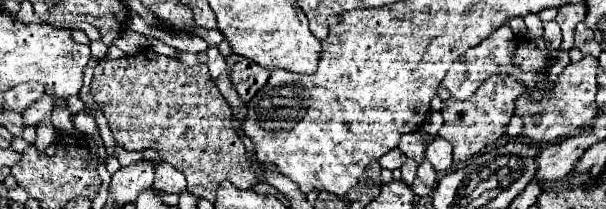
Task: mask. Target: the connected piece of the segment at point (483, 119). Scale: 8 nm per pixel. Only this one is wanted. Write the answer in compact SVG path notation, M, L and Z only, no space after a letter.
M491 75L487 81L481 83L481 87L475 91L471 99L459 101L455 97L449 97L441 109L443 127L439 129L439 137L447 139L453 145L453 159L467 161L477 153L481 153L485 147L497 143L507 133L509 119L515 111L515 101L525 91L527 87L511 75Z

